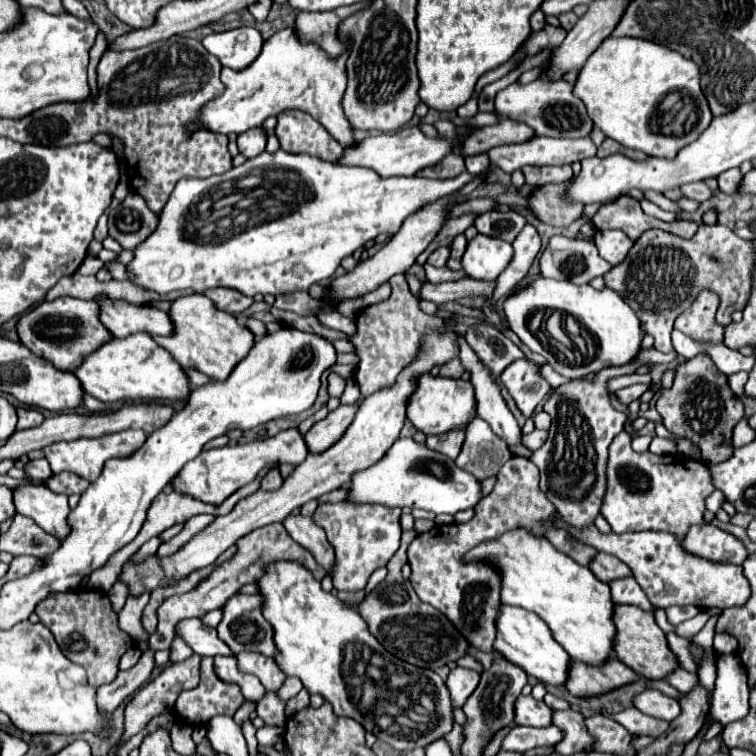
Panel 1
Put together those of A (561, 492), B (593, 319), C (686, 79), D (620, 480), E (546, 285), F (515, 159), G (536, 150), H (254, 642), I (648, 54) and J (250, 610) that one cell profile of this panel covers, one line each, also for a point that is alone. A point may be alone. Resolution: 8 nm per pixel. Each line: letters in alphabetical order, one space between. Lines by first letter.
A
B E
C I
D
F G
H J

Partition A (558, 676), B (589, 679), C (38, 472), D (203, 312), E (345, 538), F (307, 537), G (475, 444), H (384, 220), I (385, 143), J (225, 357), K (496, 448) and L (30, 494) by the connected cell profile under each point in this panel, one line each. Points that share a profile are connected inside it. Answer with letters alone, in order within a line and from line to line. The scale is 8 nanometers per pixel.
A
B
C
D J
E
F
G K
H
I
L

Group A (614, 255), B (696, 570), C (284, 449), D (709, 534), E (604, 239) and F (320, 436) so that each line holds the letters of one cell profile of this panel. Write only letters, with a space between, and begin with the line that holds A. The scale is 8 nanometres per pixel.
A E
B
C
D
F

